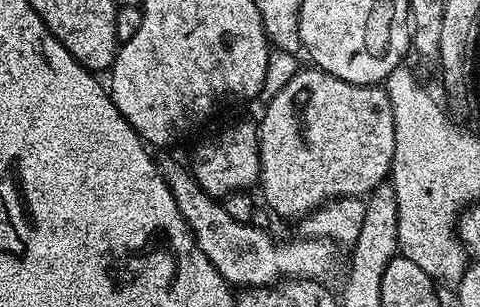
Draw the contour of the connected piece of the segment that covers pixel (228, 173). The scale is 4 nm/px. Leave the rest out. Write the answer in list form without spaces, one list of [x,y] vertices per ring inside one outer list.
[[[233,122],[218,134],[205,138],[193,150],[193,179],[210,198],[224,200],[238,192],[249,192],[258,185],[261,176],[261,135],[249,122]]]

